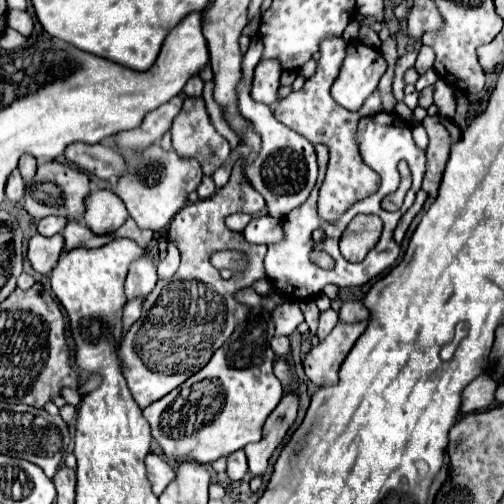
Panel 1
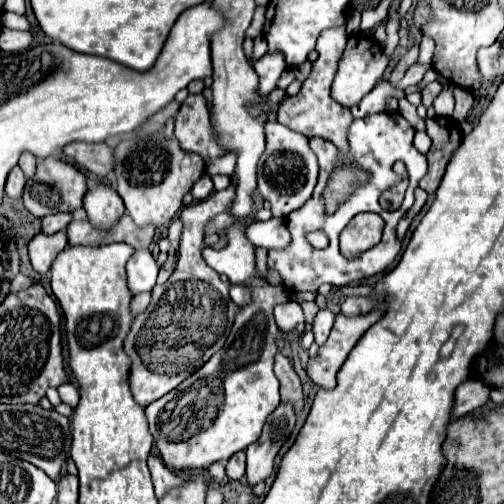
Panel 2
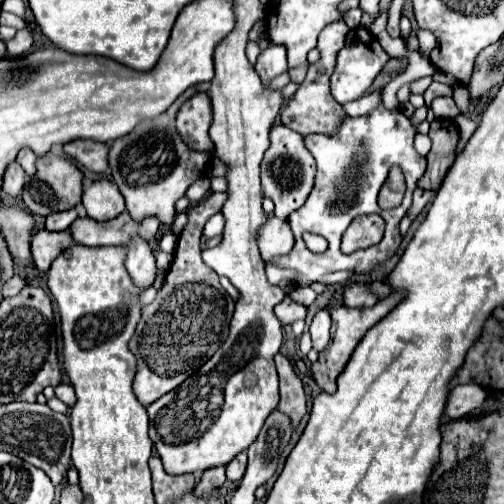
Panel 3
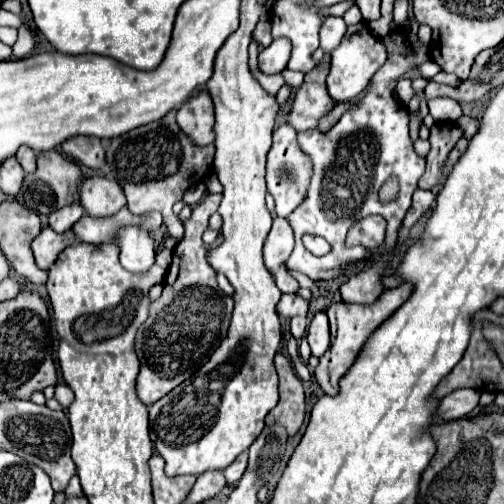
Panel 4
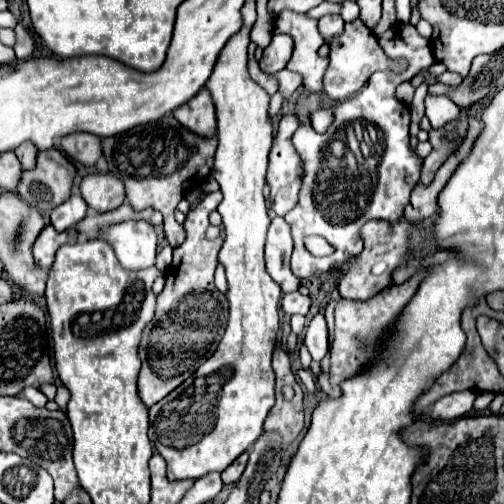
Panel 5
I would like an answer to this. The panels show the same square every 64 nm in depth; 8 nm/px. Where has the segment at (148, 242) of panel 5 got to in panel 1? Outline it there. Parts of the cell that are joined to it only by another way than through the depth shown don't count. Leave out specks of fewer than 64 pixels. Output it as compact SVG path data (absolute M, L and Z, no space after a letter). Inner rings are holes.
M150 256L136 260L130 266L130 272L128 272L128 278L126 278L126 286L124 286L126 298L128 300L146 298L152 292L152 288L156 286L156 280L158 280L156 264L150 260Z

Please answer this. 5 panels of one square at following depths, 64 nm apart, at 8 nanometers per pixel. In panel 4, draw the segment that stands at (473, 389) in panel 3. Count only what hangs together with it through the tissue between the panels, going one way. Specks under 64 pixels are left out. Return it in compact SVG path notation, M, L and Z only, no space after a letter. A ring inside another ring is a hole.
M460 388L440 400L436 414L442 420L458 420L470 414L478 406L478 400L480 392L476 392L474 388Z

